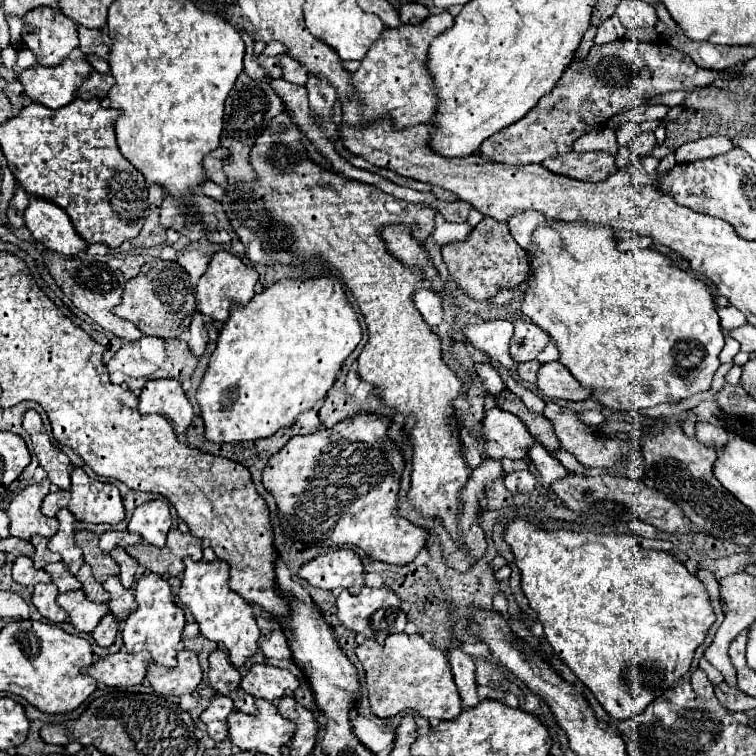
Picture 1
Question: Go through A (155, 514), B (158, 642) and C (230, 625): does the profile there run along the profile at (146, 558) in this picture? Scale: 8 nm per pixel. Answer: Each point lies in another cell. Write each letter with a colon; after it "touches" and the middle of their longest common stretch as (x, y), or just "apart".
A: touches (155, 544)
B: touches (156, 573)
C: touches (183, 562)

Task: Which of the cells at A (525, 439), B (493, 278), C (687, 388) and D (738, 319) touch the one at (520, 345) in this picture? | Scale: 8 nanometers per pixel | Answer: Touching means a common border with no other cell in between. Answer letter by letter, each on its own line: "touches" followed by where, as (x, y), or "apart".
A: apart
B: apart
C: touches (541, 328)
D: apart

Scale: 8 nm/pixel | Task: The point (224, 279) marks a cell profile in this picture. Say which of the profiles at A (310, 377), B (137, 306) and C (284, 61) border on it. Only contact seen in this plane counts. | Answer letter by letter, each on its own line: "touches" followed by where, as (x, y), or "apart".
A: touches (238, 305)
B: touches (195, 297)
C: apart

